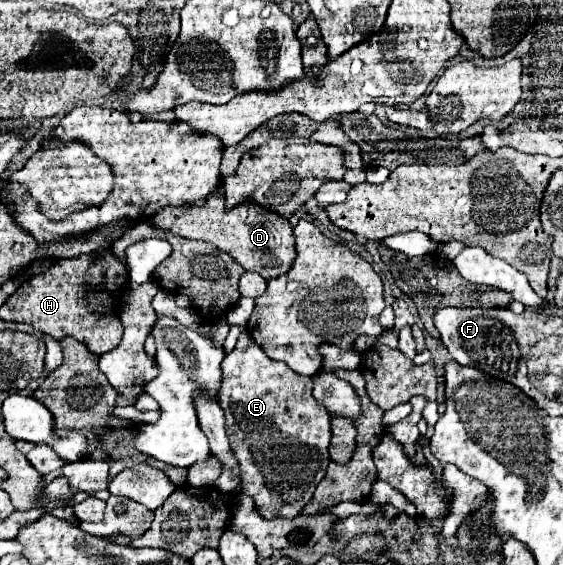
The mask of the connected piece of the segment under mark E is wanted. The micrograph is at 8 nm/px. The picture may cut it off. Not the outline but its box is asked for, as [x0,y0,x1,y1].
[218,332,330,518]

